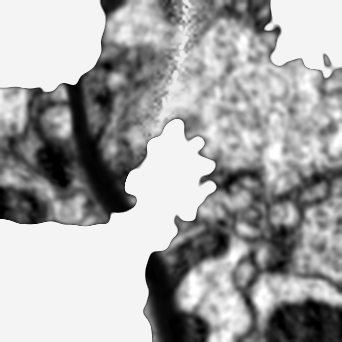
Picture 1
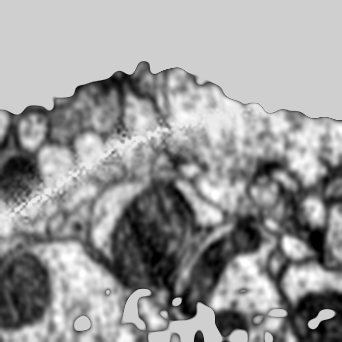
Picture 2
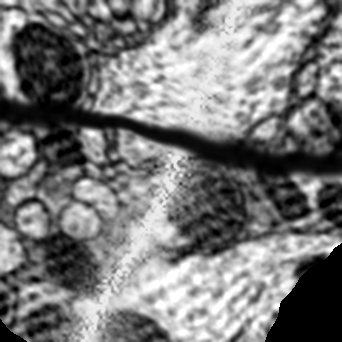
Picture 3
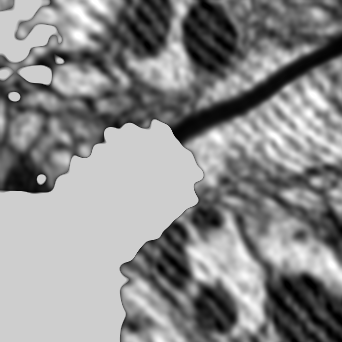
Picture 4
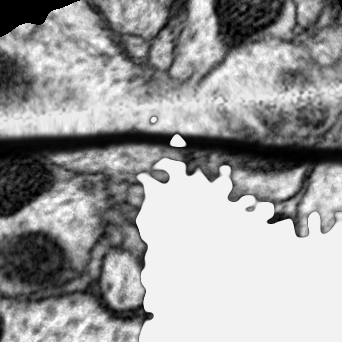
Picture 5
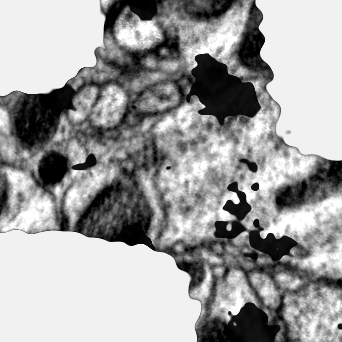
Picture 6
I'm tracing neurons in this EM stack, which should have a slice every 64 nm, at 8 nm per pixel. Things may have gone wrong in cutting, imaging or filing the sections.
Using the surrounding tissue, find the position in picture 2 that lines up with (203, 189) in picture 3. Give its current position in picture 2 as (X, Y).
(160, 238)

